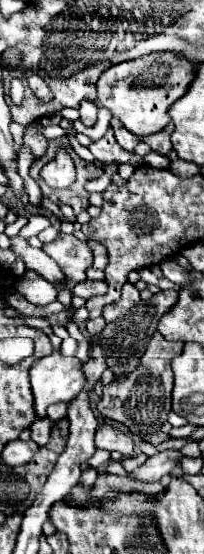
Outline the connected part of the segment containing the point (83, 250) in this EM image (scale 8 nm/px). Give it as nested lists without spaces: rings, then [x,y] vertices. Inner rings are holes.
[[[60,234],[54,242],[44,244],[42,250],[60,266],[64,284],[72,292],[78,282],[86,280],[86,270],[92,266],[92,250],[72,234]]]

